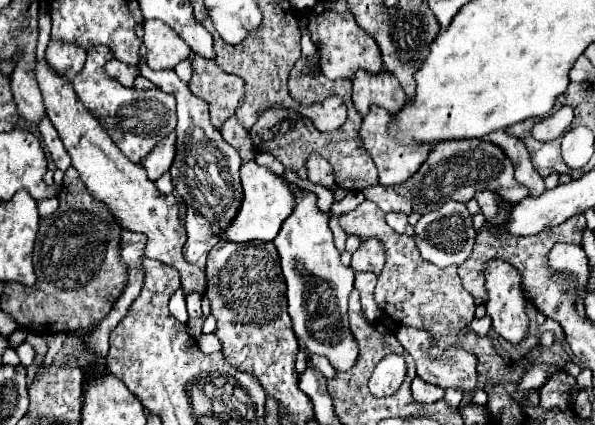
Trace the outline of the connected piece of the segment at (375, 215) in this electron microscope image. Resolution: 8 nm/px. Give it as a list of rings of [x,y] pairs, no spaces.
[[[362,201],[354,211],[348,211],[340,215],[340,225],[348,235],[356,235],[360,239],[376,237],[384,251],[386,251],[386,263],[382,273],[378,275],[378,285],[374,289],[374,299],[378,307],[398,325],[410,325],[410,327],[422,327],[432,337],[428,355],[438,359],[444,355],[444,351],[452,349],[464,349],[468,353],[474,353],[478,357],[478,375],[486,377],[490,383],[514,383],[522,377],[522,373],[534,361],[540,357],[544,349],[548,349],[554,341],[554,335],[550,331],[540,335],[538,347],[530,349],[528,355],[518,361],[506,361],[496,353],[492,347],[492,341],[488,337],[478,337],[470,329],[470,321],[474,319],[474,297],[462,287],[462,281],[456,273],[456,267],[436,267],[430,261],[424,261],[420,257],[420,251],[414,243],[414,237],[398,235],[394,229],[390,229],[384,221],[384,213],[370,201]]]

